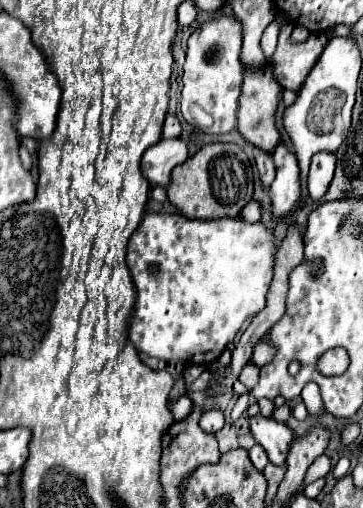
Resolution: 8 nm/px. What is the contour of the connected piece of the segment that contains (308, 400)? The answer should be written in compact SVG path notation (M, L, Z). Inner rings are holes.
M307 383L303 387L301 399L303 399L309 415L319 417L323 413L323 397L321 397L321 391L319 391L319 385L317 383Z

